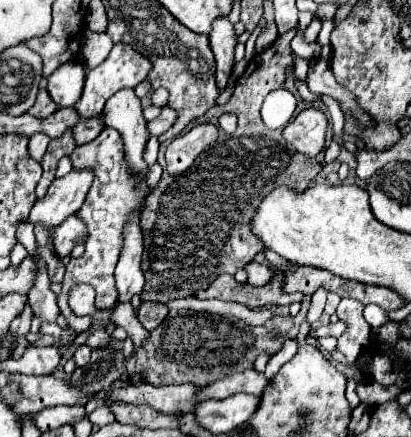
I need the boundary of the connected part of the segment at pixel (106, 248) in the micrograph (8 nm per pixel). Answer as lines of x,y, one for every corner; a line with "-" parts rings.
109,126
101,130
101,134
83,146
77,146
71,154
73,168
93,168
95,170
95,180
93,186
79,210
79,216
85,220
89,228
89,236
85,240
85,252
81,258
75,258
67,264
65,280
63,280
63,292
59,294
59,310
65,316
67,324
75,328
77,332
86,331
91,324
91,316
77,316
69,304
69,292
77,284
89,284
95,288
97,298
95,298
95,308
111,308
117,298
115,298
115,280
113,280
113,270
115,270
117,260
119,260
119,250
121,250
121,228
125,222
125,216
129,210
139,206
139,186
135,184
135,178
129,174
125,158
123,158
123,140
121,134

